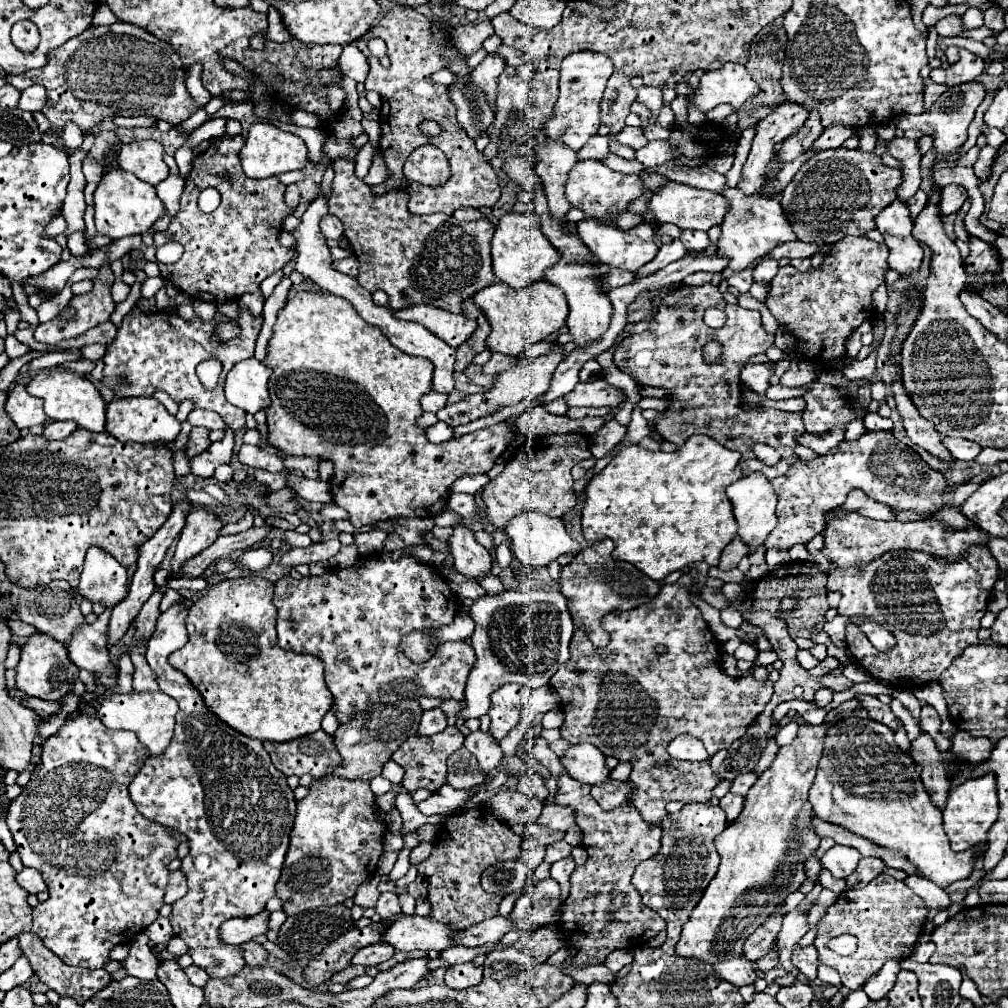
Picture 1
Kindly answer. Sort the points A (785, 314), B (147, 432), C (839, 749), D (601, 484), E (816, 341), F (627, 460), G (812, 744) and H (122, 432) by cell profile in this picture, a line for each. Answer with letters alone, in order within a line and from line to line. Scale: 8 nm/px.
A E
B H
C
D F
G

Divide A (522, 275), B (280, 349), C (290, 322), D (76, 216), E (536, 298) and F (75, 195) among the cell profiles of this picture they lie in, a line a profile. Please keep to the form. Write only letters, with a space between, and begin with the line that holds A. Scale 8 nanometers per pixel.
A
B C
D F
E

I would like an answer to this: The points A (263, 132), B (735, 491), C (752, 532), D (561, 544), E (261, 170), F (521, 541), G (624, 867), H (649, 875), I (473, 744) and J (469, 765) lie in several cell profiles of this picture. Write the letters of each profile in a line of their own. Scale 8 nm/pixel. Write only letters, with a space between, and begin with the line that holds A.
A E
B C
D F
G
H
I
J

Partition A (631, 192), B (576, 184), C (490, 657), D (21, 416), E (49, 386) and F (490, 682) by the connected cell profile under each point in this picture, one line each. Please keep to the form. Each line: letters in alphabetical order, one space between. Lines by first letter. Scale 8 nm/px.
A B
C F
D
E

